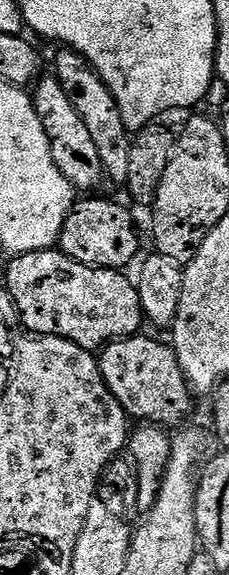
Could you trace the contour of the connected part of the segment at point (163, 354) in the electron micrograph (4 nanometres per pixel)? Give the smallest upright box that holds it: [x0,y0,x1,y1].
[98,334,193,426]

